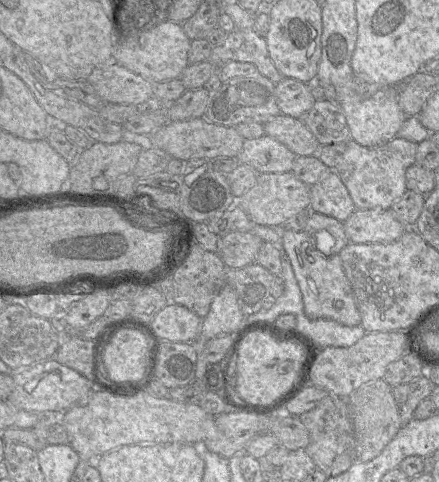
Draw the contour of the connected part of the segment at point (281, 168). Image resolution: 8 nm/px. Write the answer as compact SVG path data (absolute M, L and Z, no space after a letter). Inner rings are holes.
M263 135L245 139L236 156L239 164L246 164L262 173L285 173L292 170L296 155L278 140Z

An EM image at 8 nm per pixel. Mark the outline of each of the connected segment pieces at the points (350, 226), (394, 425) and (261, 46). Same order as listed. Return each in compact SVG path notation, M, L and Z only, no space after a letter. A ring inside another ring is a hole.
M356 209L343 222L350 243L391 243L398 240L407 227L389 209Z
M378 379L361 386L346 399L354 429L354 461L369 462L382 452L402 427L392 387Z
M234 30L228 33L225 41L212 49L208 61L215 67L222 67L229 62L252 63L261 75L274 83L285 78L270 58L266 39L254 30Z

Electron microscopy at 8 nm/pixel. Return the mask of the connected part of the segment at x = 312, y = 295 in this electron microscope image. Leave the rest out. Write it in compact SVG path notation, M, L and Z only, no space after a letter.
M281 230L282 252L288 257L298 282L305 315L311 319L329 319L342 325L361 325L361 316L339 254L326 256L316 249L313 238L305 231Z

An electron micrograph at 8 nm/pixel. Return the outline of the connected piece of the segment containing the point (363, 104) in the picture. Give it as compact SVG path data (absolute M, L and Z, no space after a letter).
M396 87L384 88L359 103L341 103L339 106L345 114L351 139L365 147L380 146L392 140L408 118L399 104Z

